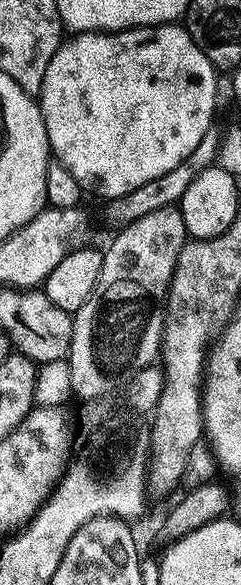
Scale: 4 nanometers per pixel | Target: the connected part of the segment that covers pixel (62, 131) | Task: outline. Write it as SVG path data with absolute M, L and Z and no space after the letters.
M173 22L170 24L158 24L154 28L125 28L122 32L81 32L71 37L73 40L65 39L61 43L60 49L54 54L54 58L50 58L50 66L46 66L46 78L42 82L42 90L38 97L40 105L40 113L46 122L46 134L48 135L48 147L51 155L62 165L66 166L66 170L70 170L70 174L74 174L74 178L78 178L81 189L85 193L93 192L96 196L105 196L108 202L119 200L126 194L130 194L134 190L138 190L138 186L146 186L146 182L154 182L154 178L162 178L162 174L174 170L174 166L178 166L178 162L182 162L186 158L190 158L190 154L194 154L194 146L198 146L198 142L202 142L202 138L207 132L213 131L212 119L216 116L216 69L206 54L202 54L202 50L194 42L194 38L189 34L187 27L183 23Z

